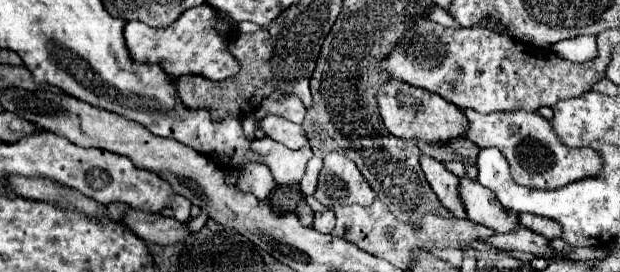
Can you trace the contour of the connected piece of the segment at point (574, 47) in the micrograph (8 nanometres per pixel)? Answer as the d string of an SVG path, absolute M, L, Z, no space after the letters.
M580 35L553 45L553 52L574 63L584 63L597 55L595 35Z

